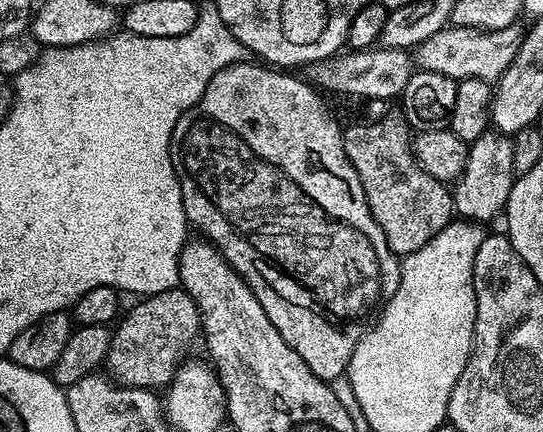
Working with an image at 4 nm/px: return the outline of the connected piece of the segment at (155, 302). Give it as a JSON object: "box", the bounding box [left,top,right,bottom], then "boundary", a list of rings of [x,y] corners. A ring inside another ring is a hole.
{"box":[108,289,203,387],"boundary":[[[175,289],[142,297],[116,323],[109,339],[108,369],[126,386],[168,387],[186,361],[185,353],[203,334],[201,313],[186,290]]]}

